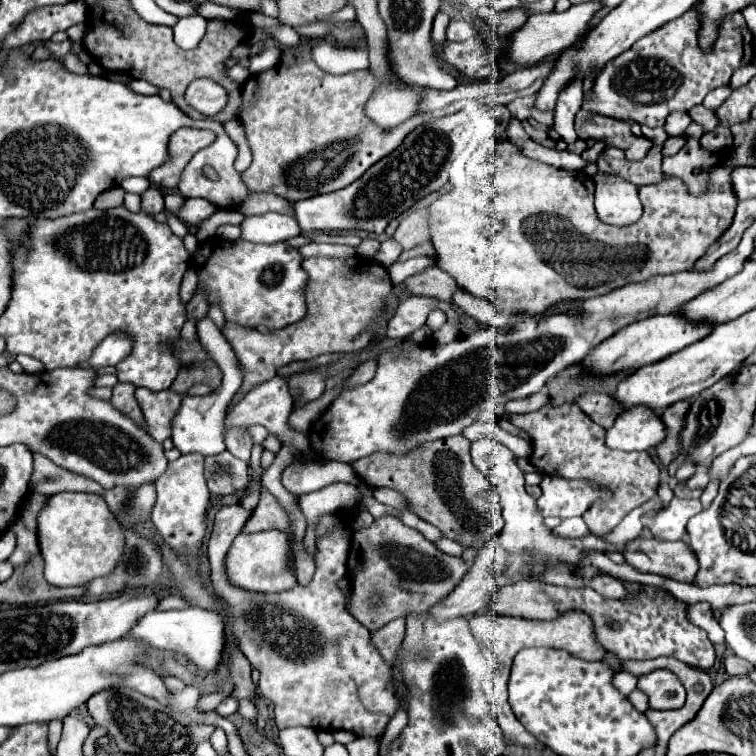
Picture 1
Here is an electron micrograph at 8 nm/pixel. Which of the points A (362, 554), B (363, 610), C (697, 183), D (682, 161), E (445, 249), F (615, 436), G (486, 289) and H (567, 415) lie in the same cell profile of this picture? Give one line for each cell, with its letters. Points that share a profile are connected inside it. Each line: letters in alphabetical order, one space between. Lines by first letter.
A B
C D
E G
F
H

